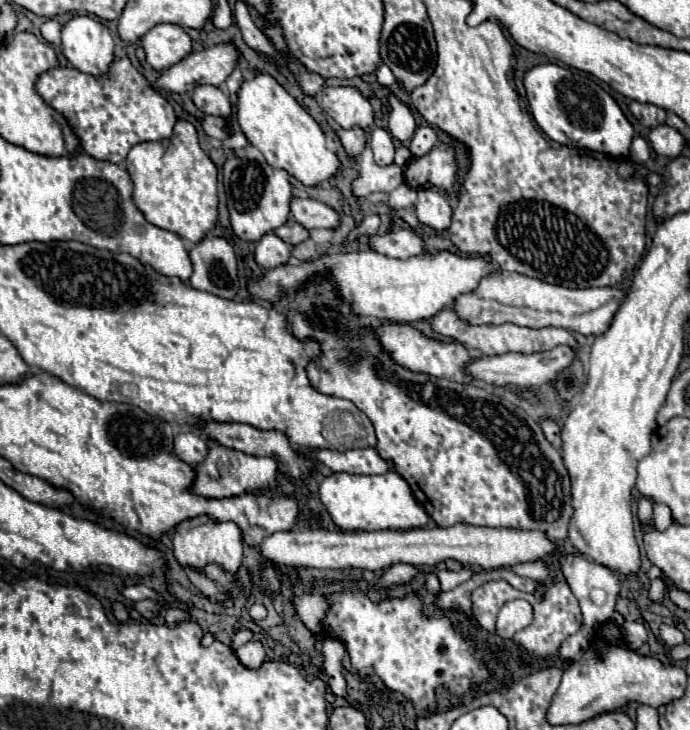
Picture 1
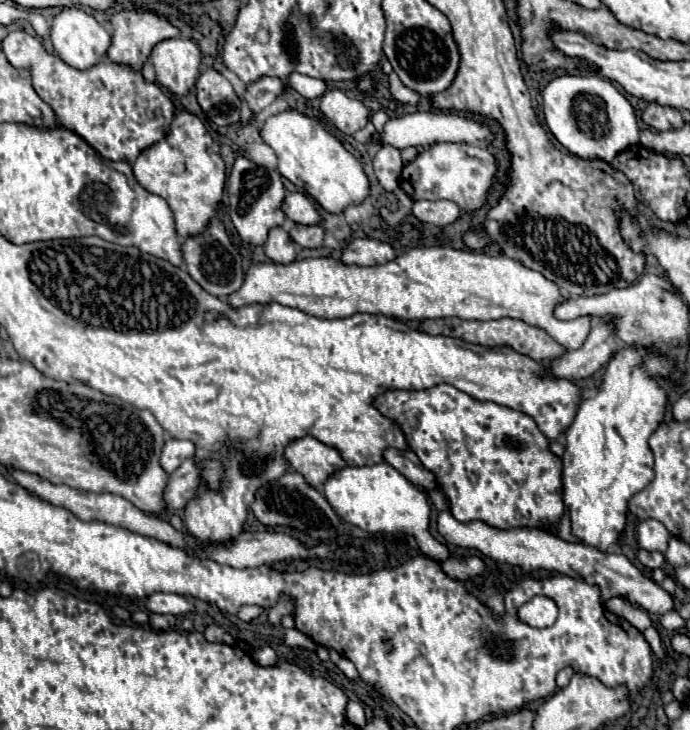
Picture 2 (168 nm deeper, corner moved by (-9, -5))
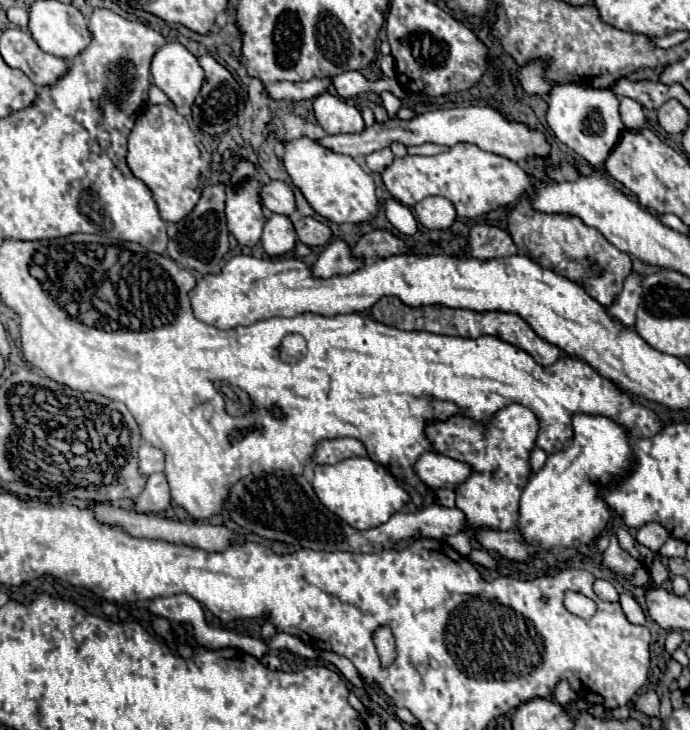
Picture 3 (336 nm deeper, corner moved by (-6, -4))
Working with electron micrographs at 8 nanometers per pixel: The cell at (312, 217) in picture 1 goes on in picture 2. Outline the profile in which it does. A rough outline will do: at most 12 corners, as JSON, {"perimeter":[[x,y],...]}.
{"perimeter":[[299,191],[281,209],[295,223],[319,223],[319,213]]}

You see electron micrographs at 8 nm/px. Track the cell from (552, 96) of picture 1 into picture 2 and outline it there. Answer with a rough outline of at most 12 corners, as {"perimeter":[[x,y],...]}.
{"perimeter":[[601,75],[543,91],[545,121],[581,159],[639,143],[631,103]]}

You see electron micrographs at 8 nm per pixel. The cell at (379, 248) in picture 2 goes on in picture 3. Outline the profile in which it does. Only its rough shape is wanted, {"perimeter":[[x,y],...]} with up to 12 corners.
{"perimeter":[[334,240],[312,266],[314,276],[352,274],[366,262]]}

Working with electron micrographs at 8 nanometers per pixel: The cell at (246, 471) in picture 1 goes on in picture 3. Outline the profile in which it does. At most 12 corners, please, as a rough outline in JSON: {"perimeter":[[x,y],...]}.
{"perimeter":[[152,474],[134,510],[162,514],[170,506],[166,474]]}

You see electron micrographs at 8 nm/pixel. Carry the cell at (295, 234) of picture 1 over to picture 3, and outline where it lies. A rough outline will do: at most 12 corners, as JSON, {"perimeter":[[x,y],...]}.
{"perimeter":[[314,218],[294,224],[306,246],[326,246],[330,228]]}

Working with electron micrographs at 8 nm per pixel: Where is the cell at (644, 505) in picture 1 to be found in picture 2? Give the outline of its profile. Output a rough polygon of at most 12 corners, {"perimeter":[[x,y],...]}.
{"perimeter":[[645,519],[637,527],[641,549],[665,553],[671,533]]}

